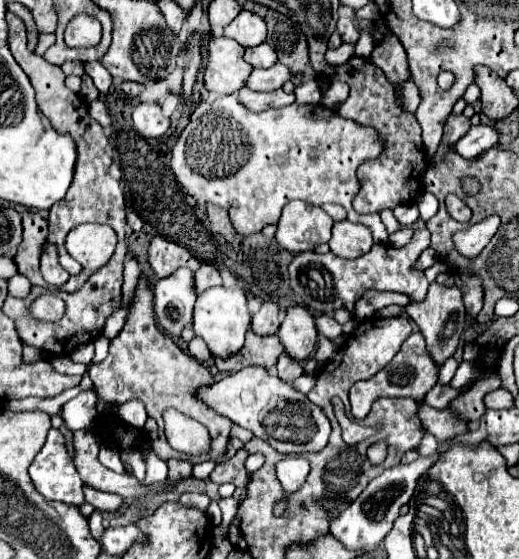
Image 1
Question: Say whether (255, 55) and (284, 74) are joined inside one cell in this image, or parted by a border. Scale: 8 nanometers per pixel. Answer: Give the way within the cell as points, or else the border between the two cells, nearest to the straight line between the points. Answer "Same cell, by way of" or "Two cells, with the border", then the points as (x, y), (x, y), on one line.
Two cells, with the border (253, 68), (269, 69), (270, 67), (272, 67), (272, 65), (275, 65), (278, 62)

